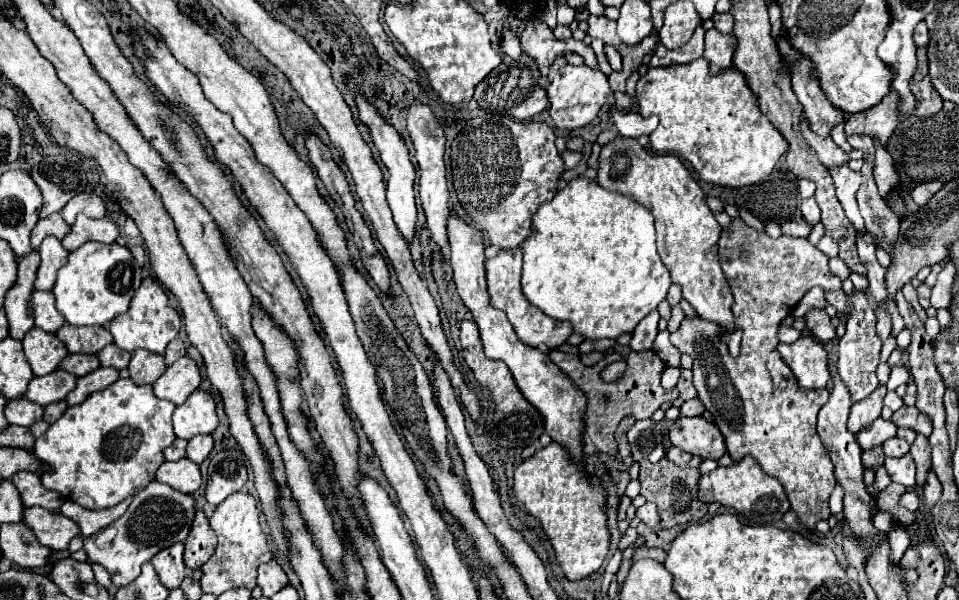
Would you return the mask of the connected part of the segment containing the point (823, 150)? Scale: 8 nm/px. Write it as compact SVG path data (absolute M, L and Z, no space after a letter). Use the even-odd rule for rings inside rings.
M804 114L800 116L800 130L802 130L802 136L804 140L816 150L820 162L830 168L830 166L840 166L840 164L846 164L848 162L848 154L834 144L834 140L828 136L828 138L822 138L818 136L816 132L808 130L808 120L804 118Z

